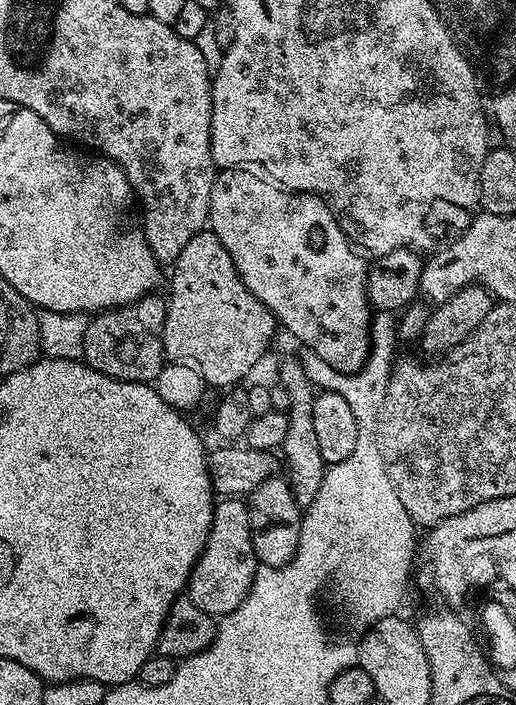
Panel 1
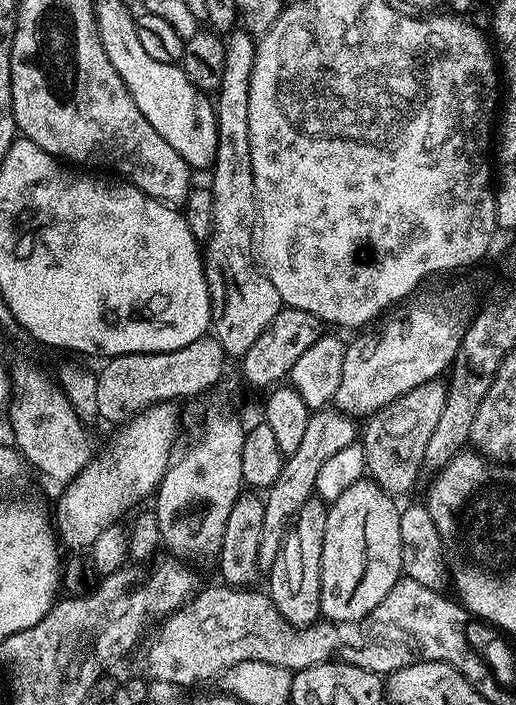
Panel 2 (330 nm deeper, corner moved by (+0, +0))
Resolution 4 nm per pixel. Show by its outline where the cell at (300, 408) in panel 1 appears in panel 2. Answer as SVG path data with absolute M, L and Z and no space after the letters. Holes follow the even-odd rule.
M319 498L308 499L296 512L282 541L279 557L271 569L270 595L277 610L297 626L313 623L321 615L323 535L329 505Z

